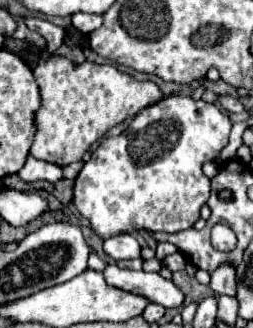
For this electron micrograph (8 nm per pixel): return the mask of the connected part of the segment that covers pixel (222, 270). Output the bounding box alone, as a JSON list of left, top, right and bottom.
[209,262,237,296]

